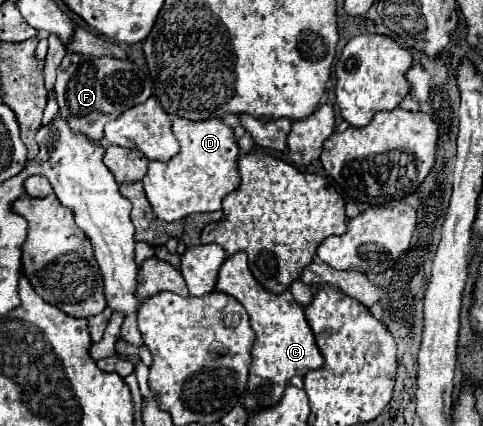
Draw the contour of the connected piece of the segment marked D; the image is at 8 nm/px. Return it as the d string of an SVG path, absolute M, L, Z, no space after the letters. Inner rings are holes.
M176 117L176 121L172 121L172 131L180 141L180 153L168 163L150 161L142 179L154 215L162 221L178 221L190 213L218 211L224 195L234 191L240 183L236 167L238 145L232 129L220 119L190 121Z

